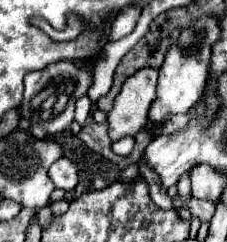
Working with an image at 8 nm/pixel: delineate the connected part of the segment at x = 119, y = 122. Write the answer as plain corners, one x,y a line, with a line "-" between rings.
139,69
139,73
135,73
135,77
129,77
123,83
123,89
121,89
119,97
115,97
115,101
113,101
113,109
107,115
111,141
117,141
125,135
135,135
137,131
145,129
147,111
149,111
155,95
157,95
155,89
157,89
157,71
155,69

